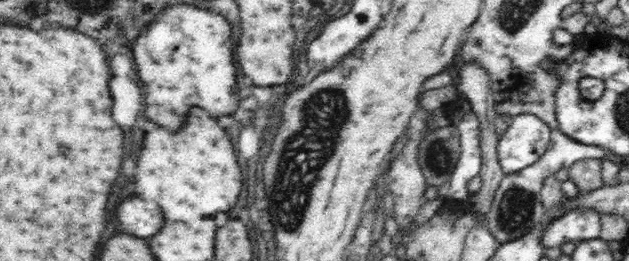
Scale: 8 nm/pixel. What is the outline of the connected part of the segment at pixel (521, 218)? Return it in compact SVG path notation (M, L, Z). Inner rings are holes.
M560 129L552 130L546 151L542 154L542 157L539 157L539 161L518 173L505 175L502 182L499 183L499 188L487 215L487 228L500 244L517 240L518 237L526 235L538 221L546 216L540 196L543 182L548 177L556 175L560 169L569 169L578 161L598 159L602 162L607 159L606 155L604 148L595 145L584 145L582 142L568 137Z

